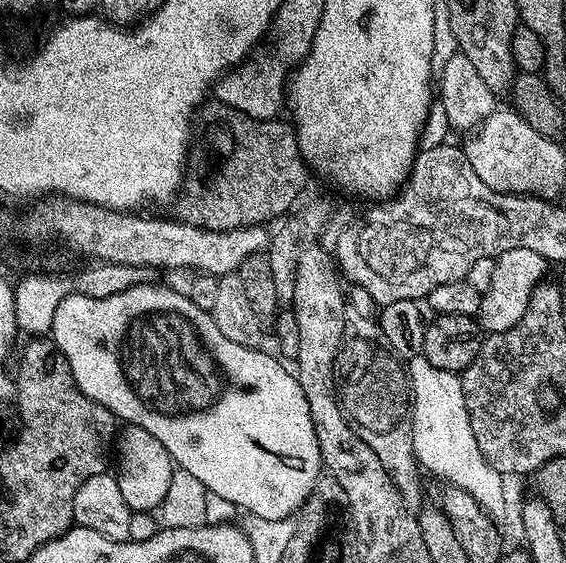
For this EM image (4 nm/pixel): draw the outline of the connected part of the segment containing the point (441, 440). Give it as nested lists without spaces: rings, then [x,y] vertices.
[[[421,354],[408,364],[408,384],[412,389],[410,434],[414,457],[425,471],[443,476],[447,485],[463,488],[491,514],[502,508],[504,476],[485,461],[476,446],[476,437],[469,425],[469,414],[462,393],[462,377],[457,372],[437,369]]]

